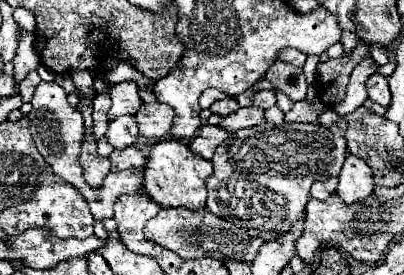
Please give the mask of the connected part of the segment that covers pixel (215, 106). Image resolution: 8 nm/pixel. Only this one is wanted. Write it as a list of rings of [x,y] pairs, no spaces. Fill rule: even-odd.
[[[232,97],[232,99],[216,101],[216,103],[212,103],[212,105],[210,105],[210,111],[212,111],[212,113],[216,113],[216,115],[220,115],[220,117],[232,115],[232,113],[236,113],[236,109],[238,109],[238,101],[236,101],[234,97]]]

